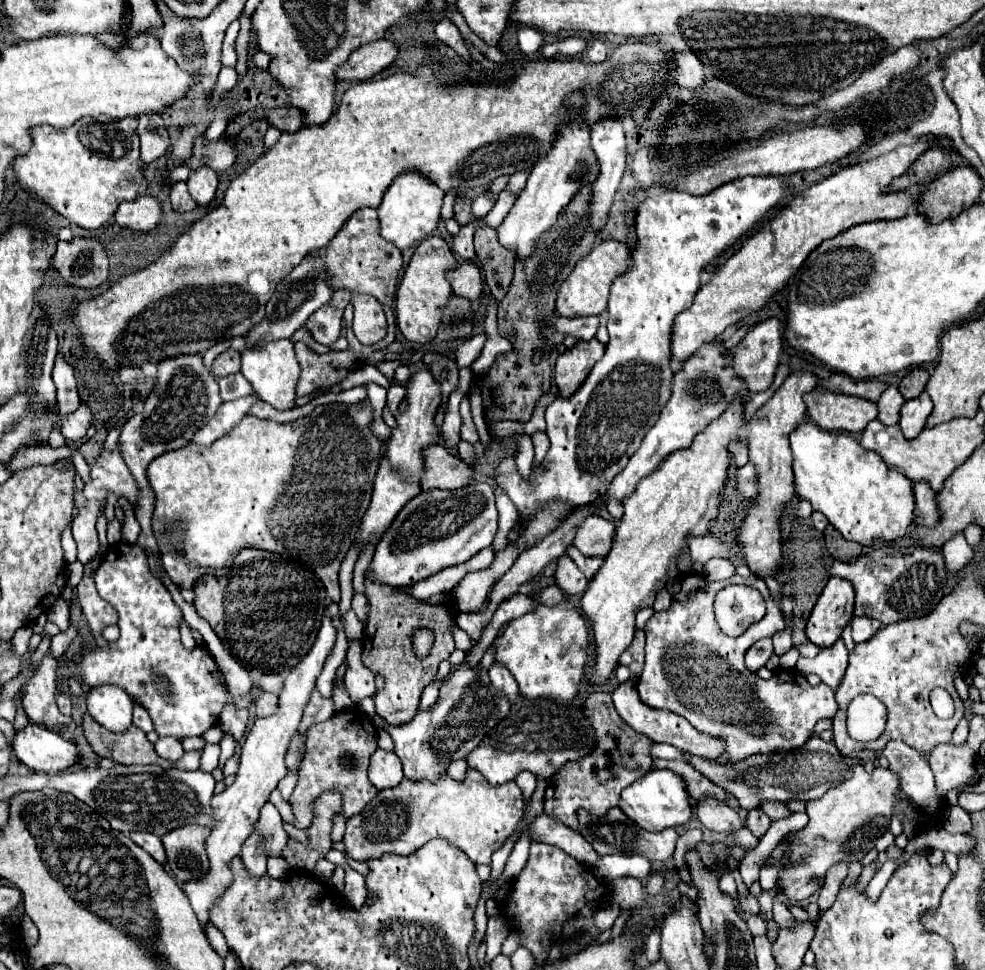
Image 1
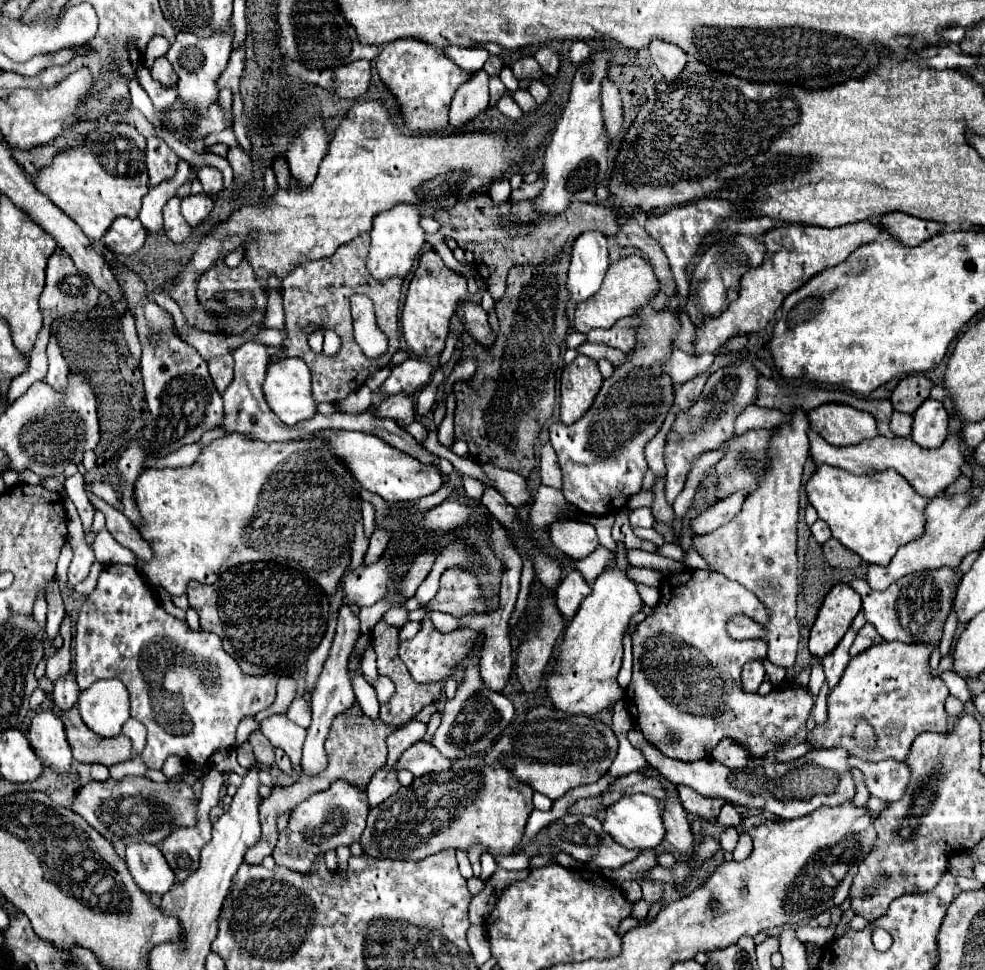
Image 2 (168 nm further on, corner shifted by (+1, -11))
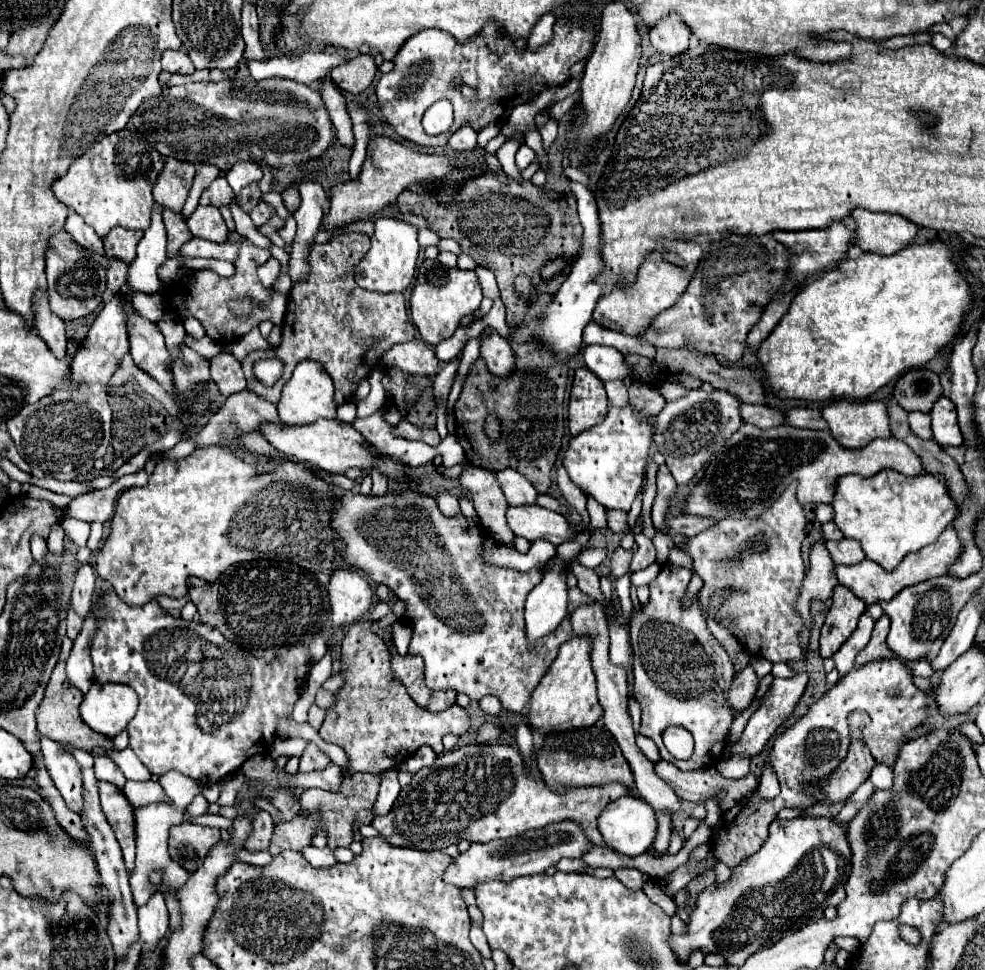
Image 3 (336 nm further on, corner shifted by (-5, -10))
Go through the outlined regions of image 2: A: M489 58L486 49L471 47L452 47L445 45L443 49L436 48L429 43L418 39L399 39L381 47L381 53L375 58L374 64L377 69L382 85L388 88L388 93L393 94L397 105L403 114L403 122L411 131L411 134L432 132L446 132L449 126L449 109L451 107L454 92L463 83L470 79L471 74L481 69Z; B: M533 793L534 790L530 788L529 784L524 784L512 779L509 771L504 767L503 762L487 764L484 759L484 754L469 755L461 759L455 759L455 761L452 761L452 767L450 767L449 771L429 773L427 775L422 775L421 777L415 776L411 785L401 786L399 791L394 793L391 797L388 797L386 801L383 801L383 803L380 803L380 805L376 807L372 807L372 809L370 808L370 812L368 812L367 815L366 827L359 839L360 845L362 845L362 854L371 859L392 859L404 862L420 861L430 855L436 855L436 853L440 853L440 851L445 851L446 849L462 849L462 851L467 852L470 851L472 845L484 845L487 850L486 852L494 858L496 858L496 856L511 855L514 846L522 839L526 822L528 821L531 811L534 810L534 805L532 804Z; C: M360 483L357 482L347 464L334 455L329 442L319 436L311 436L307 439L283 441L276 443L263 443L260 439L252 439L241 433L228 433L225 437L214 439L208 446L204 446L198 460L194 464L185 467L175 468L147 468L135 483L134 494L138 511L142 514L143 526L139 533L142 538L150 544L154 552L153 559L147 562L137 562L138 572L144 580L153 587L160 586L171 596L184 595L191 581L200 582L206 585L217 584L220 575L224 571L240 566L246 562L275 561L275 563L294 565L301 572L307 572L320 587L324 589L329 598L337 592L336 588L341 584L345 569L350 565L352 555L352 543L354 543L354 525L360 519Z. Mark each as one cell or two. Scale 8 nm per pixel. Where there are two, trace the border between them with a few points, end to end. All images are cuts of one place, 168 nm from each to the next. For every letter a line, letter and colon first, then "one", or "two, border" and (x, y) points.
A: two, border (443, 49), (444, 53), (455, 64), (470, 74)
B: one
C: one

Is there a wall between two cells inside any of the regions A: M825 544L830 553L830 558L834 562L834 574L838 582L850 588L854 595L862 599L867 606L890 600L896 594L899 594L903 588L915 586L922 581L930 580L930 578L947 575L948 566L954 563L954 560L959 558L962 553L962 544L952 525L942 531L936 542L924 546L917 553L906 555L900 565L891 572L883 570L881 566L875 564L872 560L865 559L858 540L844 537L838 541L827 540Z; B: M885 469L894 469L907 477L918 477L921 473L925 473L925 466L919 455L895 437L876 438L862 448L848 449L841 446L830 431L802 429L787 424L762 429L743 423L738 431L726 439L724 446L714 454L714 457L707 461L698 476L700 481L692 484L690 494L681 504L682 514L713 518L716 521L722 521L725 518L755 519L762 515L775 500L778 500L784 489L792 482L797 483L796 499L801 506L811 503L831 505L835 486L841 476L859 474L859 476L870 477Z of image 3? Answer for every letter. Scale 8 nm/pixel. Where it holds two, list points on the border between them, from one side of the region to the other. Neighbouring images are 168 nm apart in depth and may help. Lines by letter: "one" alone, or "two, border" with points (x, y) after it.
A: two, border (865, 559), (849, 565), (834, 565)
B: one

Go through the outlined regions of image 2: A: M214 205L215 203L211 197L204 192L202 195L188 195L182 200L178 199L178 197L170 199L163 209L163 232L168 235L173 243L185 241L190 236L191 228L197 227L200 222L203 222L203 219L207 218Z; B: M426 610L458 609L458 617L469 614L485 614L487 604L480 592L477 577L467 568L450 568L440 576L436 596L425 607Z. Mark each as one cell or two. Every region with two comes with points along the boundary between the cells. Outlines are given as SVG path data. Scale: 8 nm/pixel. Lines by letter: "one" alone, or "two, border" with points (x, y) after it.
A: two, border (181, 200), (180, 212), (190, 228)
B: one

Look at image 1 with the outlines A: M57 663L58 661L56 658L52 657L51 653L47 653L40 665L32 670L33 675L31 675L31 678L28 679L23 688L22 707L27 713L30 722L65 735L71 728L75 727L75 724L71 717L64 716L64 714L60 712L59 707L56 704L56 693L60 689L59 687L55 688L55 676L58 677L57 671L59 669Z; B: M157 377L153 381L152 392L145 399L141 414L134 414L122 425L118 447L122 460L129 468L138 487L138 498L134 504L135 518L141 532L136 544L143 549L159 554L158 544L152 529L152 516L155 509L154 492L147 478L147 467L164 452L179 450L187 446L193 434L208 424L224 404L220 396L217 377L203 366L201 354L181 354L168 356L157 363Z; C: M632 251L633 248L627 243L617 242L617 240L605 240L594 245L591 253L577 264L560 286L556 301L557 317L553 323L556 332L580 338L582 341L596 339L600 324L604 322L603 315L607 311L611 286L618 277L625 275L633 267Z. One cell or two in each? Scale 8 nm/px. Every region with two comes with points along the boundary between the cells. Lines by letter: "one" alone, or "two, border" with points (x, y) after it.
A: one
B: one
C: two, border (557, 316), (569, 318), (593, 314), (602, 316)

